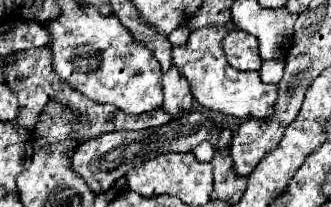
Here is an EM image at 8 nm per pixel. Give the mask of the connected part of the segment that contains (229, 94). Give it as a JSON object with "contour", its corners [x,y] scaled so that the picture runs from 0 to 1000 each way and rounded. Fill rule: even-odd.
{"contour":[[[695,106],[683,126],[634,126],[592,145],[574,164],[562,222],[520,242],[520,280],[532,300],[532,329],[562,367],[586,473],[616,522],[659,531],[719,580],[810,580],[828,551],[828,483],[840,464],[840,425],[828,406],[798,406],[773,348],[725,348],[683,300],[665,203],[701,135],[707,116]]]}

